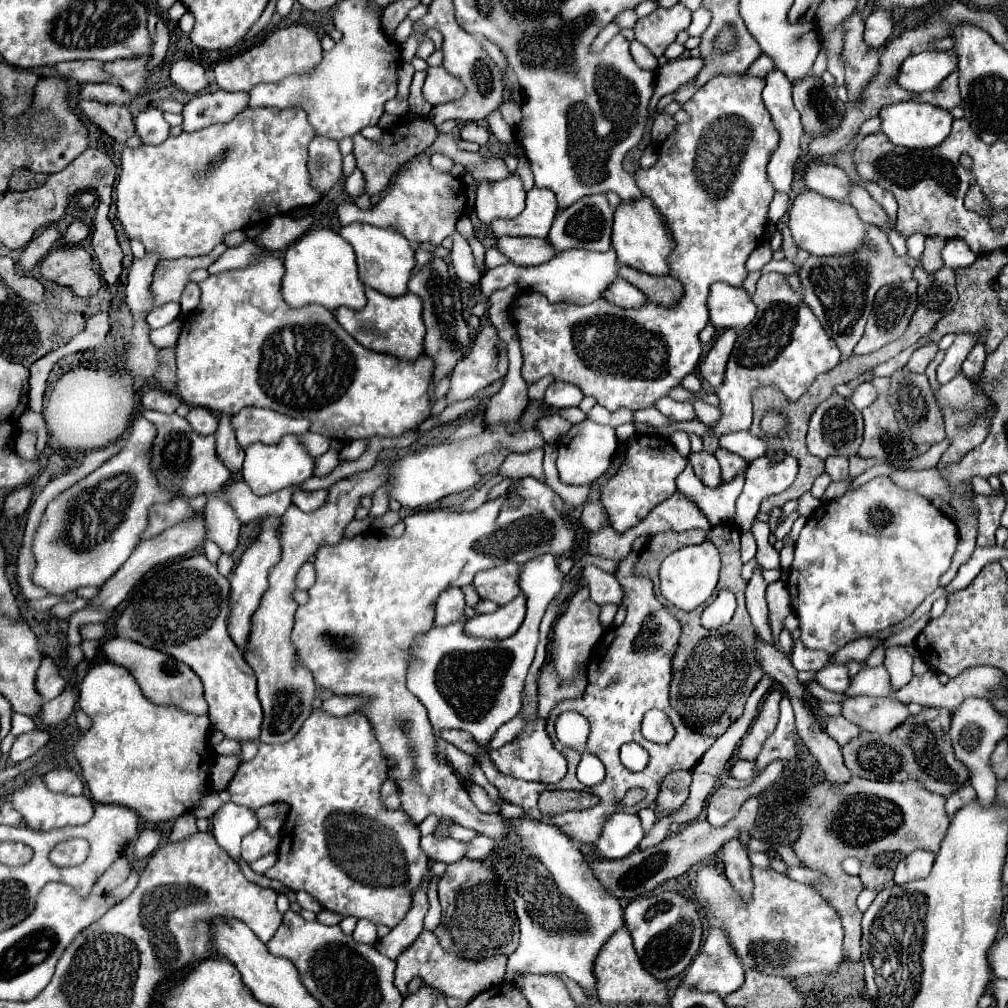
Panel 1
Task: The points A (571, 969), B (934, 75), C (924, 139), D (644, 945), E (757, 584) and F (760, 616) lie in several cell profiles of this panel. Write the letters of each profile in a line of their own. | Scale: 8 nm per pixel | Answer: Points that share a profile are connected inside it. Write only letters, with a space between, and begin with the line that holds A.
A
B
C
D
E F

